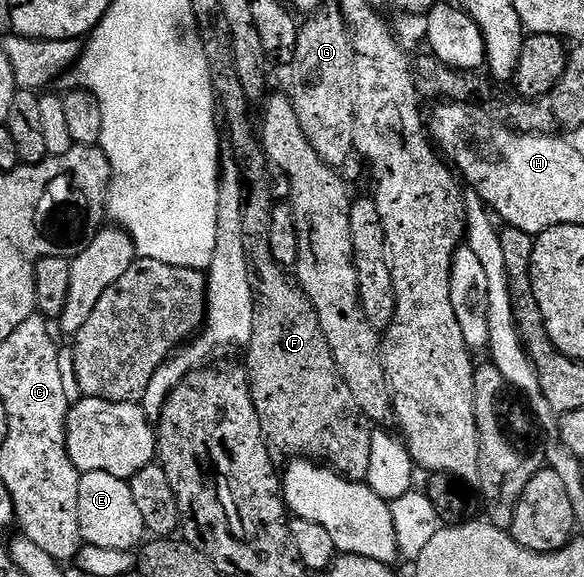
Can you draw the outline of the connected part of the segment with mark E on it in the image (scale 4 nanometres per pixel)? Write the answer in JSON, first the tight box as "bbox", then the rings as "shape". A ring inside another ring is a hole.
{"bbox":[78,471,146,551],"shape":[[[85,471],[81,474],[78,485],[78,525],[81,540],[100,551],[139,548],[146,535],[142,512],[134,501],[134,493],[130,493],[129,480],[110,477],[110,473]]]}

